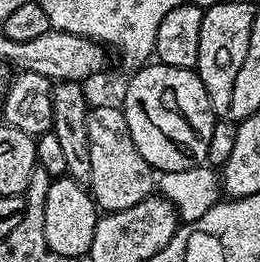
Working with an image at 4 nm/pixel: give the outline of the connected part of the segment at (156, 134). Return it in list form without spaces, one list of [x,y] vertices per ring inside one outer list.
[[[158,61],[148,62],[128,78],[121,110],[129,125],[129,133],[133,133],[133,145],[137,145],[137,153],[141,153],[141,157],[145,157],[147,164],[156,172],[193,169],[207,163],[209,141],[213,141],[217,116],[198,70],[177,69]]]

